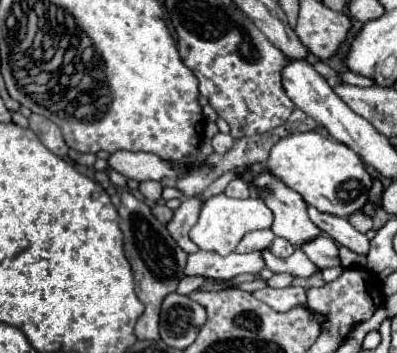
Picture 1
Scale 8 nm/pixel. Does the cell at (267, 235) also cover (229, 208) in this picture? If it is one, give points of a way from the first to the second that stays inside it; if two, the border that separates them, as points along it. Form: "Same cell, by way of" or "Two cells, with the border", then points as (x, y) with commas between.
Two cells, with the border (235, 252), (238, 243), (242, 240), (242, 237), (246, 235), (246, 233), (250, 233), (250, 231), (257, 231), (260, 229), (271, 228)

